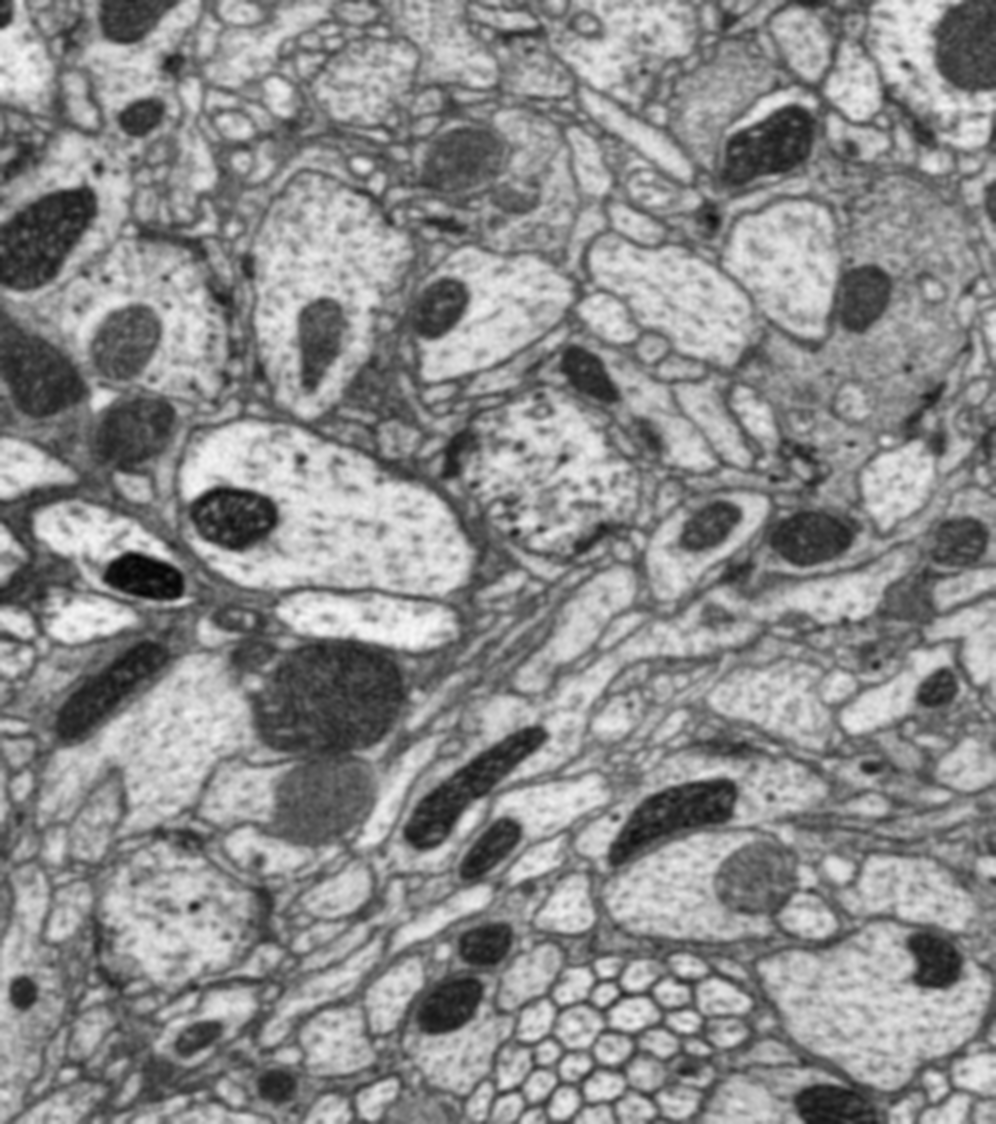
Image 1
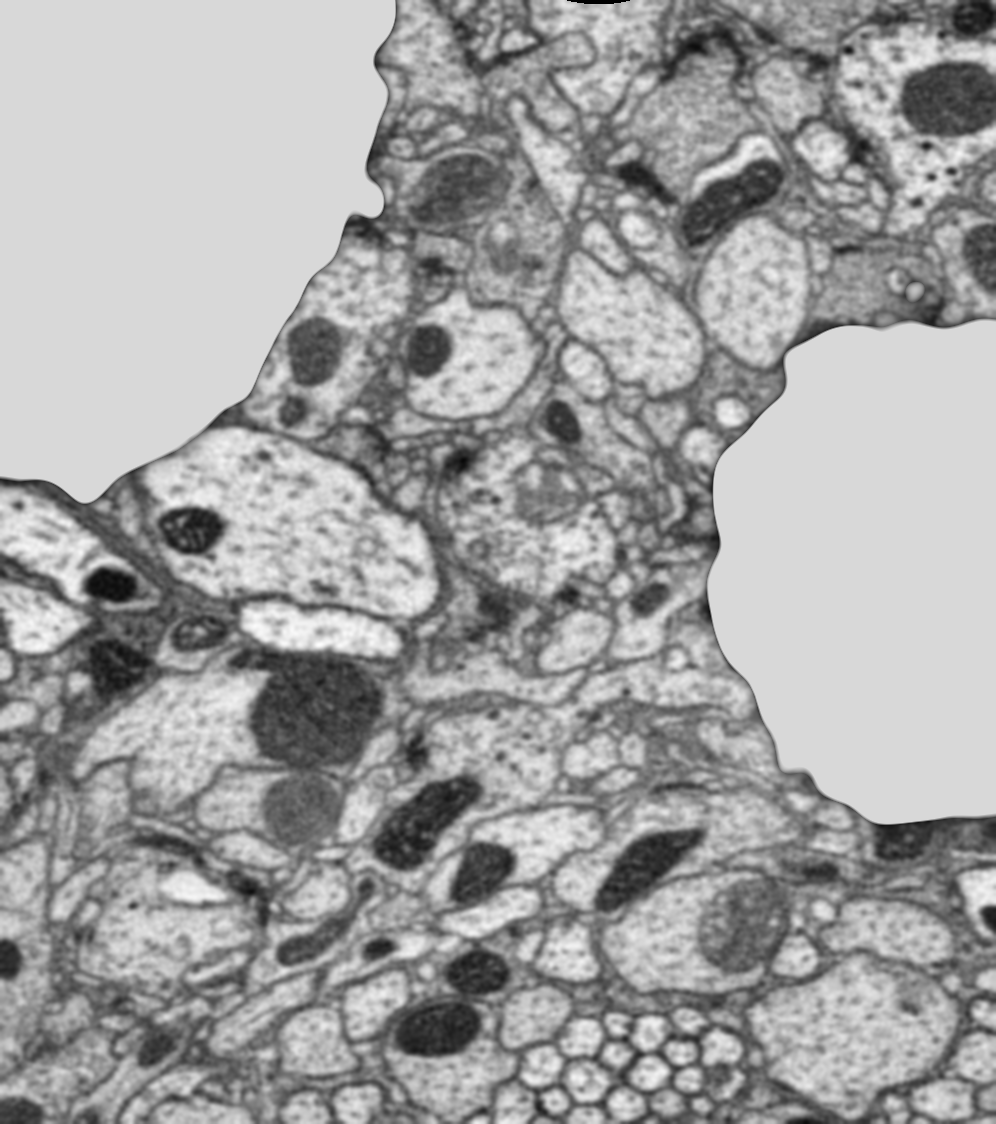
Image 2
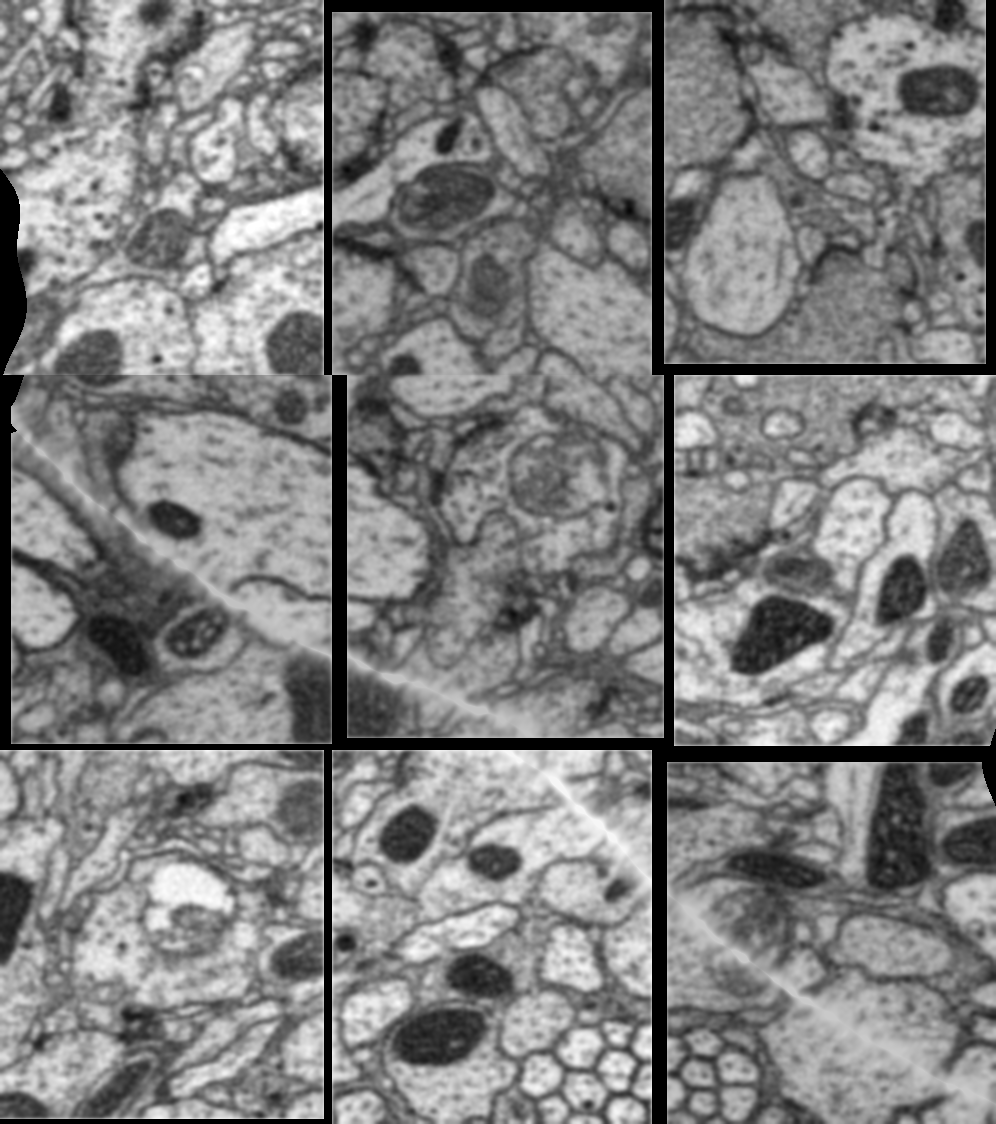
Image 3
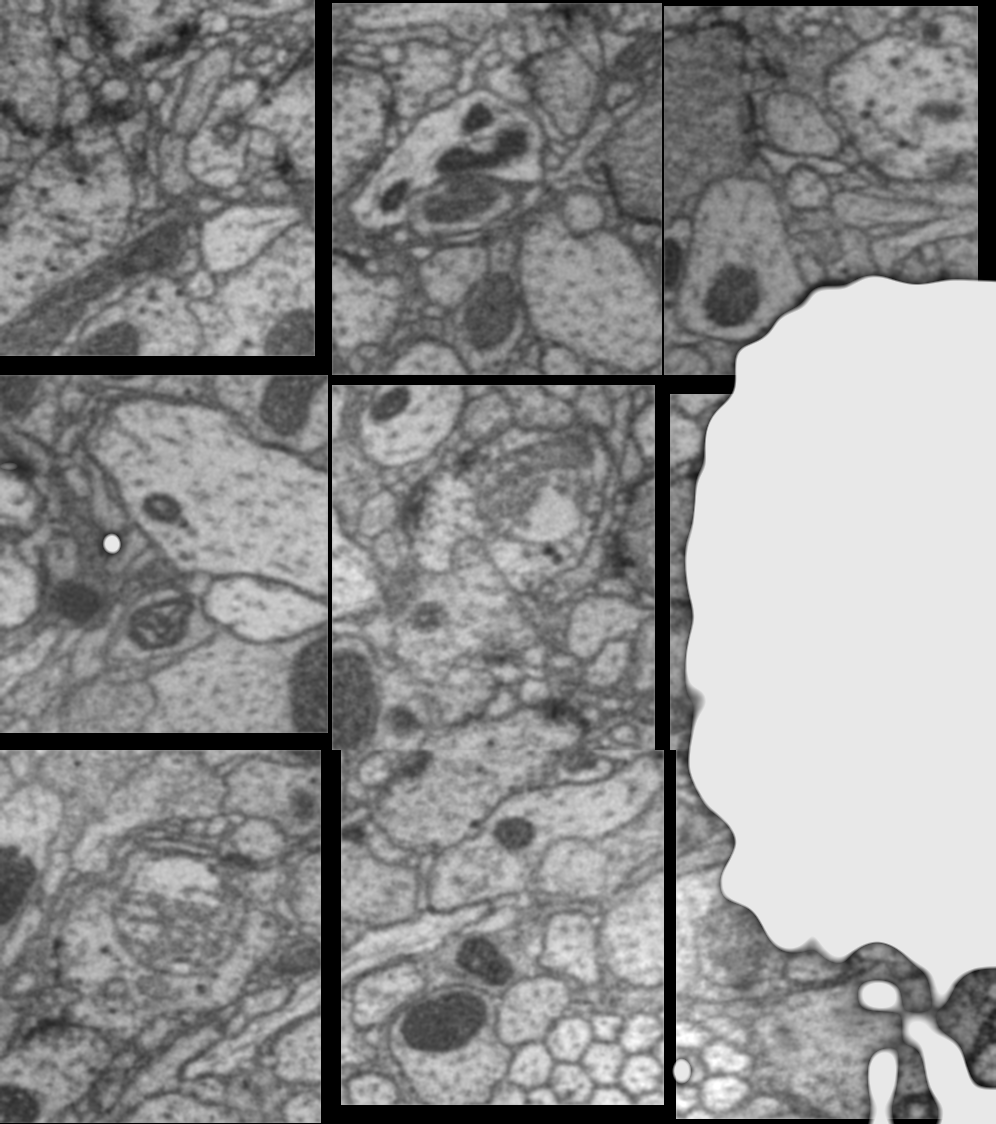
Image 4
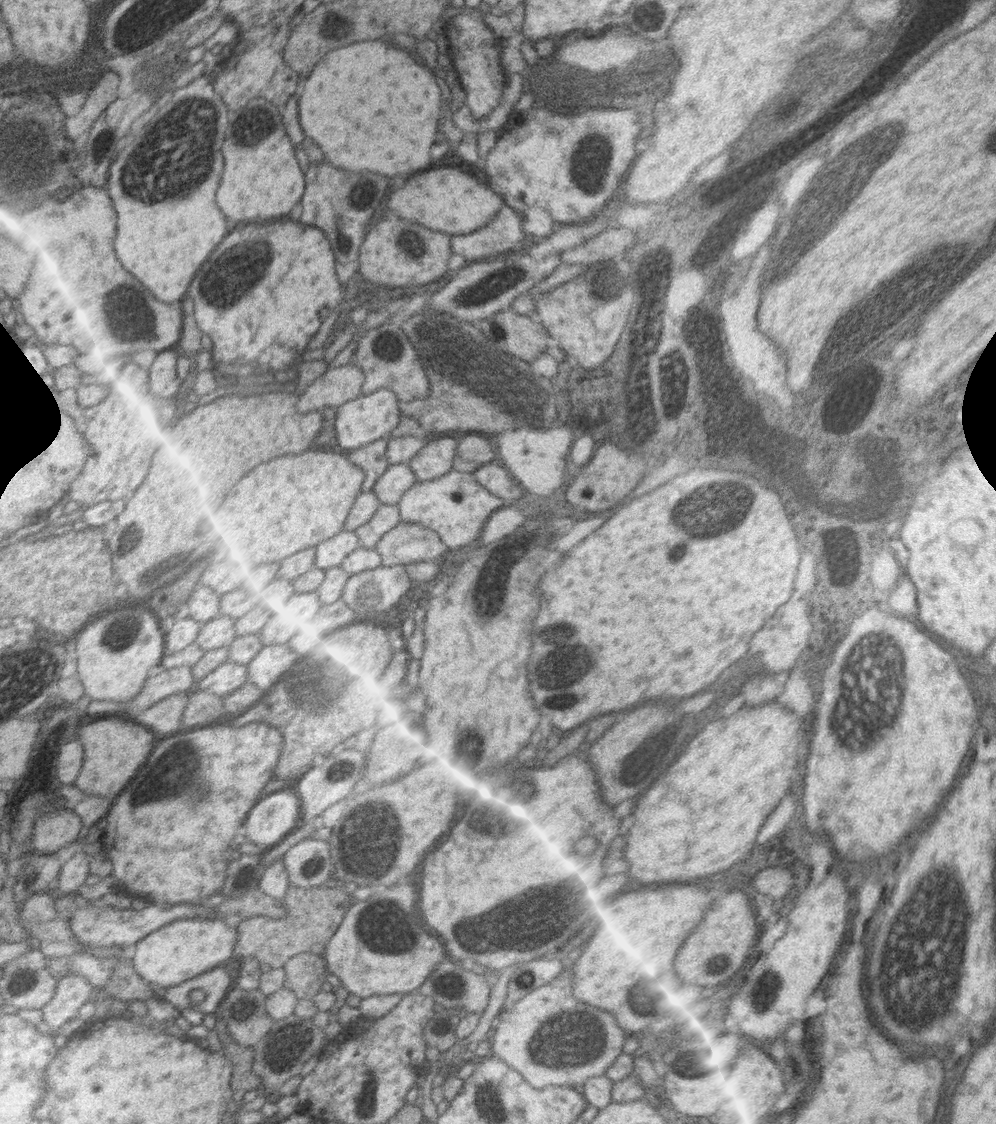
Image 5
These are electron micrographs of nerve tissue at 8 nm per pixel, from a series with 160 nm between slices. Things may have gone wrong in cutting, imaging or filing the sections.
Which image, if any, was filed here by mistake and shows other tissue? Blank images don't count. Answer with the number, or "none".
5

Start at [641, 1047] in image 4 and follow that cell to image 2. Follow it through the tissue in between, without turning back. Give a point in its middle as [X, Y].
[650, 1032]

